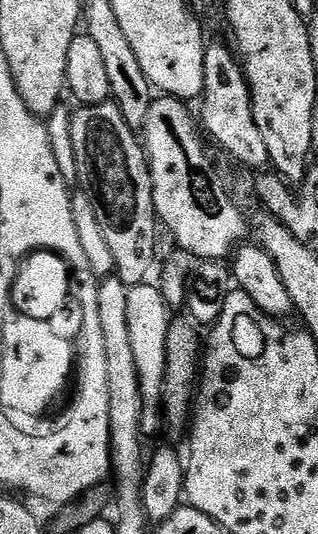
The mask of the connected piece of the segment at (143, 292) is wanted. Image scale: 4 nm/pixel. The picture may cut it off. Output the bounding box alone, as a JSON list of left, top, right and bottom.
[128,281,171,436]

